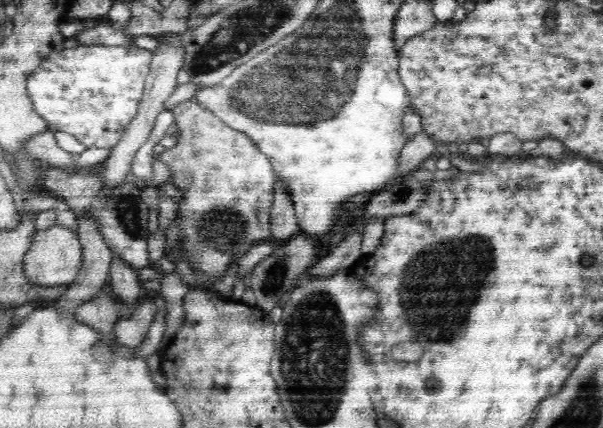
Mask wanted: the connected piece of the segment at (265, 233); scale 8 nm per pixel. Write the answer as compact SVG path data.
M197 98L178 103L172 112L178 129L175 133L178 140L157 159L167 165L171 172L170 183L179 189L182 196L178 202L176 219L163 230L166 237L164 256L172 261L175 254L171 249L178 249L192 269L198 269L212 281L221 280L229 265L233 261L239 262L257 241L271 239L270 221L276 174L270 159L261 153L246 133L223 123L211 110L199 104Z

